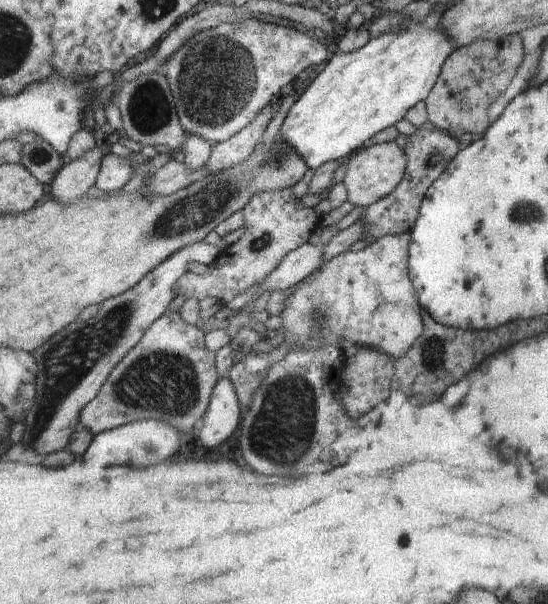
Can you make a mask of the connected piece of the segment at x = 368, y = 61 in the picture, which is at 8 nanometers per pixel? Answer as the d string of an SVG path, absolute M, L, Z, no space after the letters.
M413 22L405 30L395 34L381 34L370 38L363 48L348 52L336 53L325 64L325 68L313 80L310 86L295 100L280 127L278 135L295 148L303 162L317 170L330 160L344 161L363 146L373 141L373 137L385 128L394 127L419 100L426 100L433 84L441 72L441 64L456 49L453 40L441 30L425 28Z

